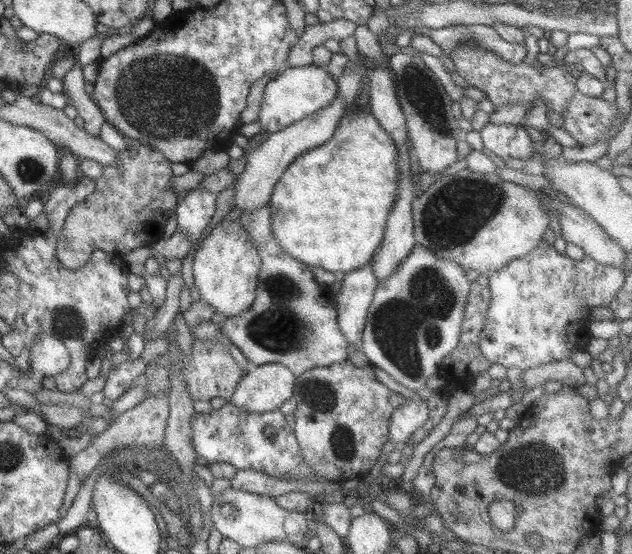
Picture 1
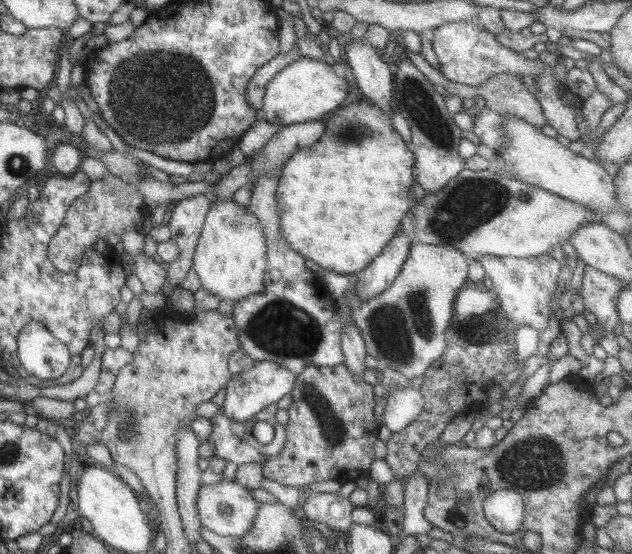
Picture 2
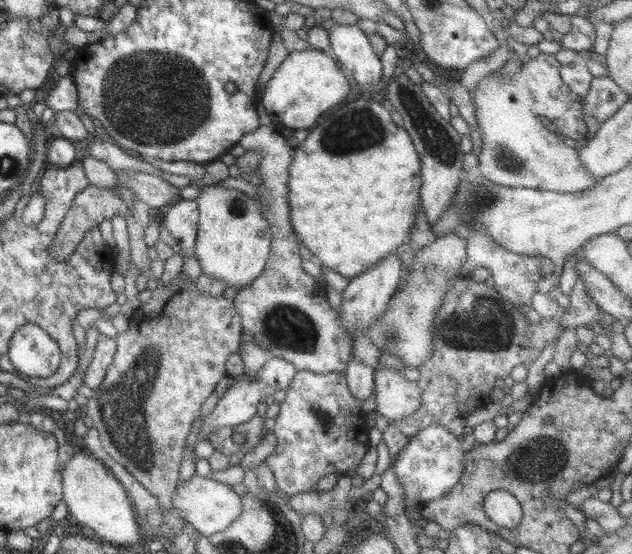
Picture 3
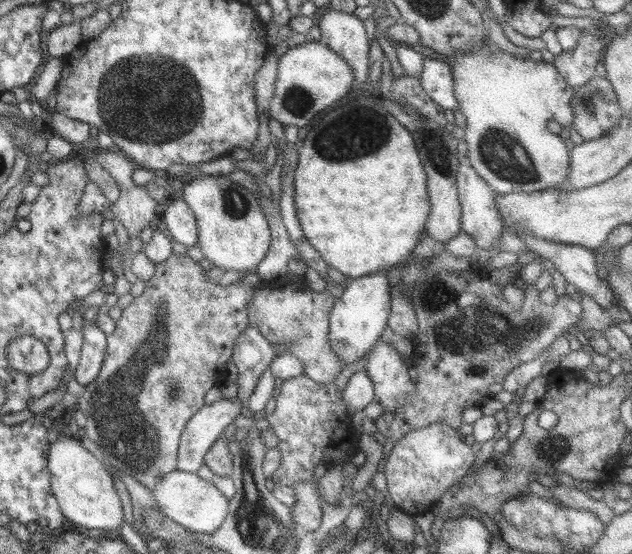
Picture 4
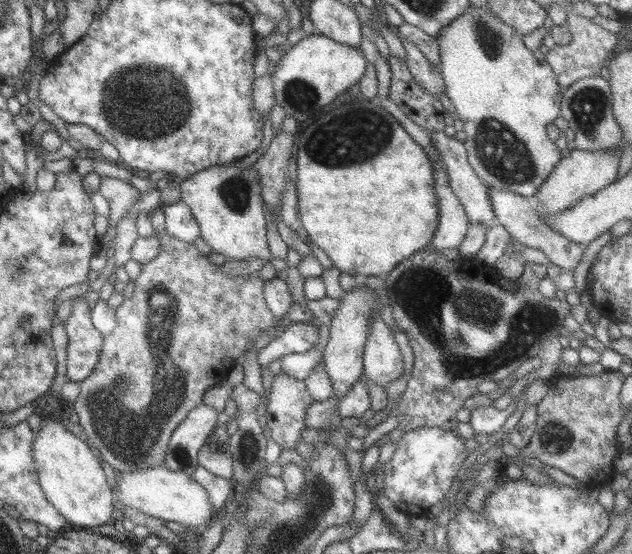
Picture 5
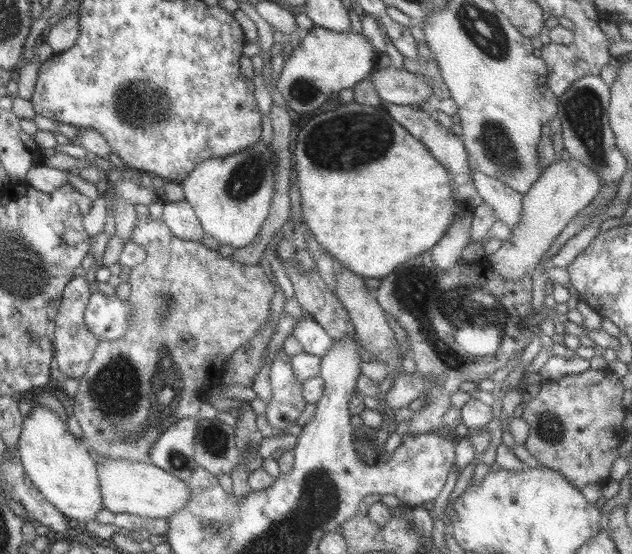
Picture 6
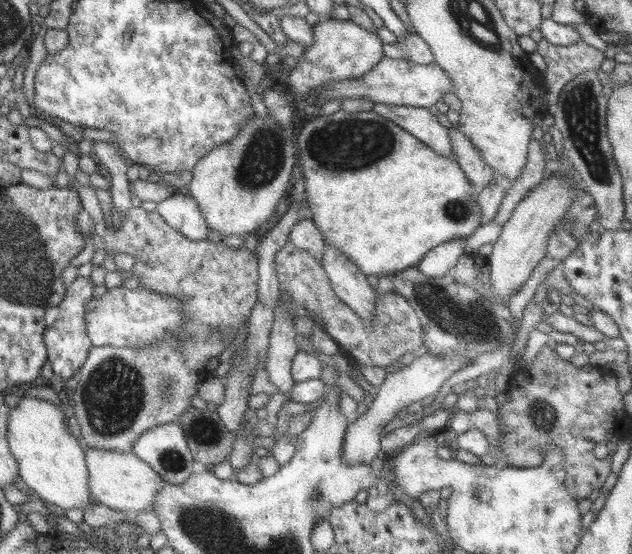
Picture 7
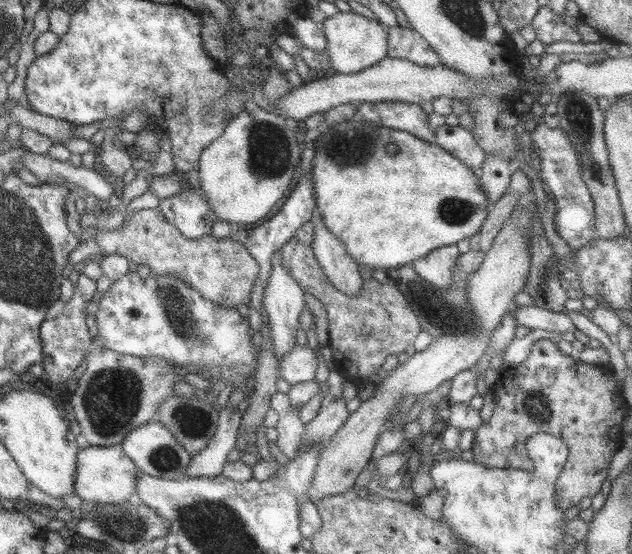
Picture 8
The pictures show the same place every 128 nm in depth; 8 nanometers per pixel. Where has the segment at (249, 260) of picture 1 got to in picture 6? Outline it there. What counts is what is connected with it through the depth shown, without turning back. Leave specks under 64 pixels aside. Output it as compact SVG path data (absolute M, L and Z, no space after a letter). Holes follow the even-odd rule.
M261 139L233 155L225 157L207 158L191 169L191 172L180 182L183 201L189 203L203 234L217 241L219 246L227 245L233 249L243 248L252 244L259 232L262 222L269 210L269 200L273 194L275 182L275 155L271 151L270 143L264 144Z

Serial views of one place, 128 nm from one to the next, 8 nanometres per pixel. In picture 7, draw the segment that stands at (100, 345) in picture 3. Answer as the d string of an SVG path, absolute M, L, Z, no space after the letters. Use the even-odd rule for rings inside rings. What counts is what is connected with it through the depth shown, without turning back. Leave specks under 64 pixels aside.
M77 276L65 289L63 298L59 301L57 308L57 318L46 327L42 335L42 344L46 351L46 360L51 365L51 372L57 378L71 378L74 372L81 367L85 361L89 350L92 348L86 336L84 313L85 302L93 296L94 284L89 278Z

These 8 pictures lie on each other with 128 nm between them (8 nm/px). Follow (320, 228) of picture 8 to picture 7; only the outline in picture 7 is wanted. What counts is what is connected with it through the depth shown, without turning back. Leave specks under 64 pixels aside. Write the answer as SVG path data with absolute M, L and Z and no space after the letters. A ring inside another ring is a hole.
M327 243L320 265L337 298L356 311L362 322L372 322L375 292L365 280L365 275L343 253Z

